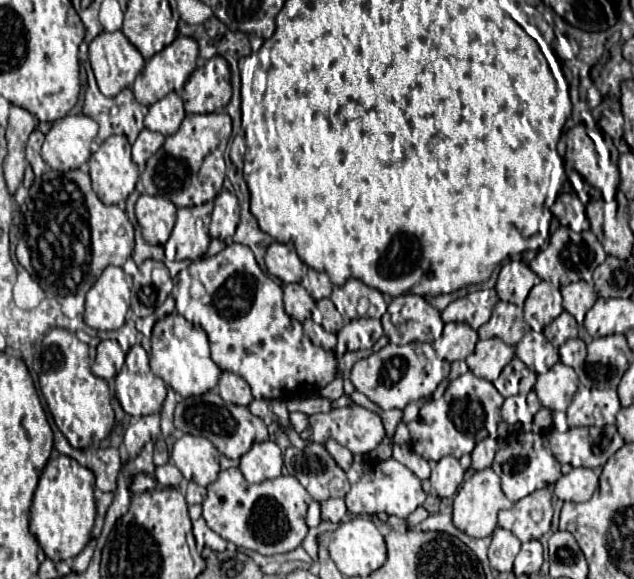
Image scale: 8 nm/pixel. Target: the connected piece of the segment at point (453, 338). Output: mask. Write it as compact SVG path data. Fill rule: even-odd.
M459 322L445 324L441 342L439 340L435 342L437 356L443 356L447 362L465 360L471 352L474 352L477 341L478 334L471 326L459 324Z

